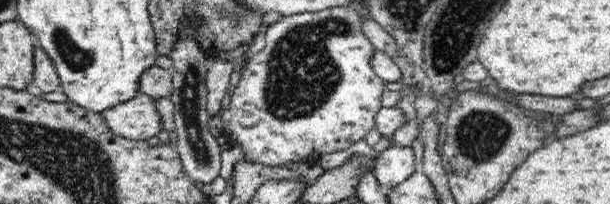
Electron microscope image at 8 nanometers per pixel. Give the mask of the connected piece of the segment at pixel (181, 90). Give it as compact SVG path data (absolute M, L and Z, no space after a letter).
M193 23L186 29L186 37L180 39L174 45L174 50L170 51L168 55L173 61L170 68L173 89L168 98L174 104L175 131L178 133L176 147L183 166L192 179L206 184L212 183L216 177L220 177L220 163L222 163L220 153L222 153L225 145L221 140L212 136L208 130L210 115L206 109L207 90L205 81L211 60L189 39L192 30Z

